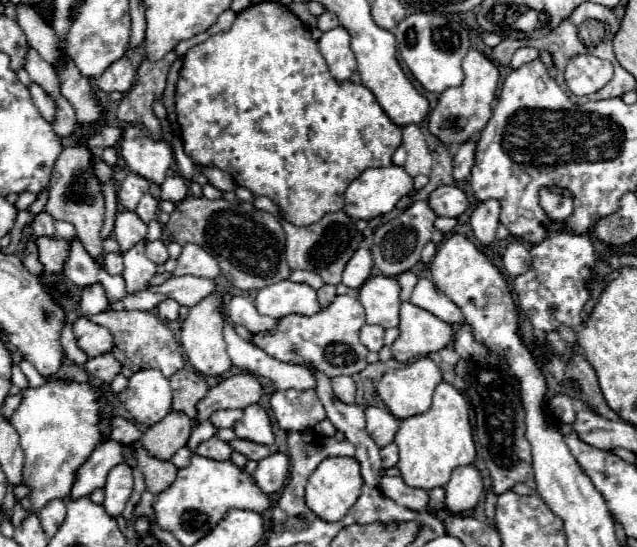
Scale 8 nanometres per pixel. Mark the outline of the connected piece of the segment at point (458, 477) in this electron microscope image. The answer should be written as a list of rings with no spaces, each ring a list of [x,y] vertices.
[[[474,464],[458,466],[452,472],[450,482],[446,484],[446,498],[444,504],[452,512],[464,512],[476,508],[482,496],[482,476]]]

